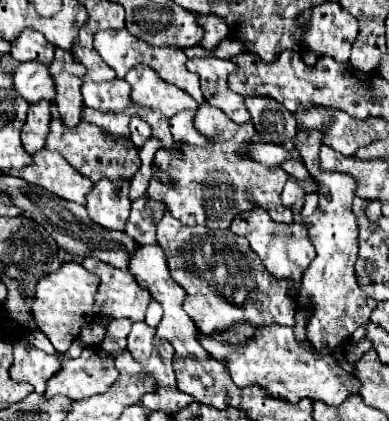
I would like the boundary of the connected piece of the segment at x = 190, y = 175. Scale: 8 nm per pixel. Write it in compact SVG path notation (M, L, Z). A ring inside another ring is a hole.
M203 103L199 105L197 119L195 119L197 129L203 135L215 135L217 141L209 147L193 147L193 145L181 145L175 143L171 149L159 149L153 163L167 171L177 185L167 187L159 183L155 177L149 183L147 195L155 201L165 203L169 213L179 219L183 225L205 225L209 229L227 229L231 221L253 207L263 207L275 221L277 217L287 217L281 219L279 223L291 223L291 209L283 205L281 201L281 191L289 179L289 175L281 167L261 167L257 161L249 159L245 155L245 147L253 143L255 129L251 123L237 125L233 123L221 109ZM223 163L237 163L229 165L229 169L223 169Z

